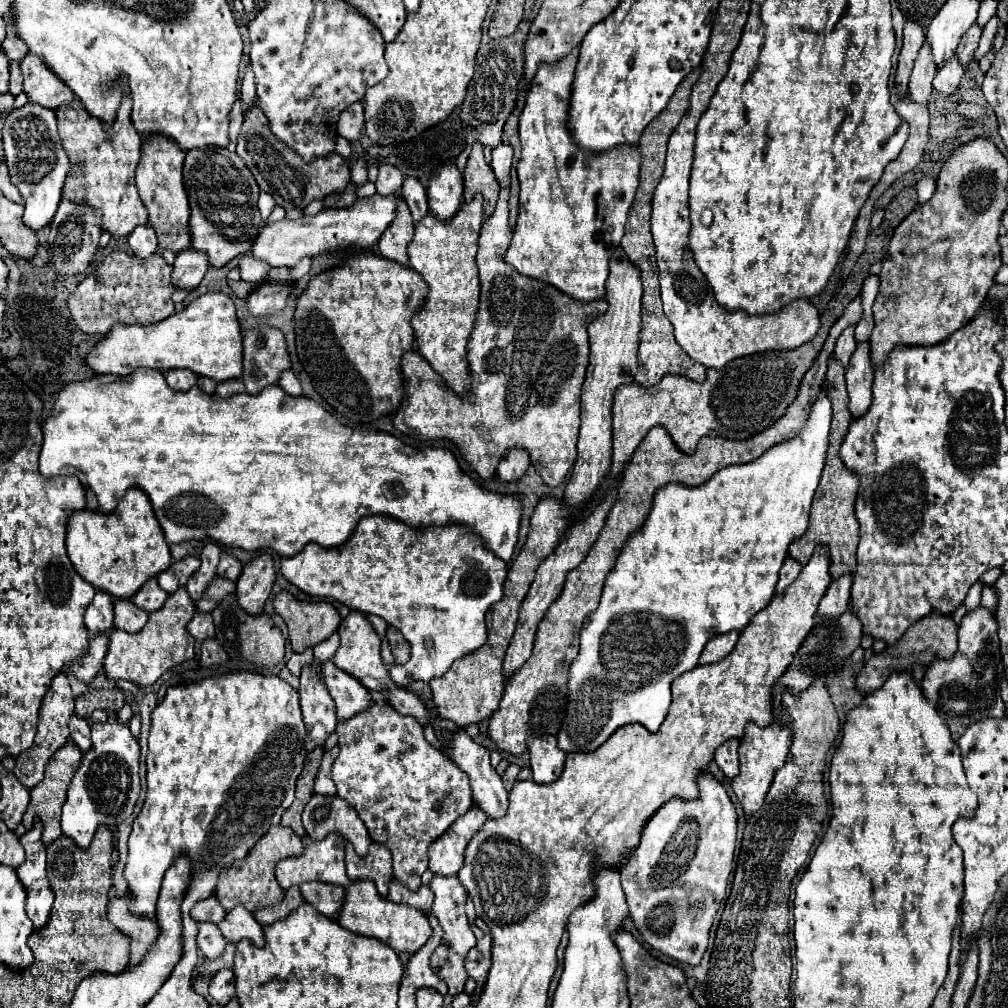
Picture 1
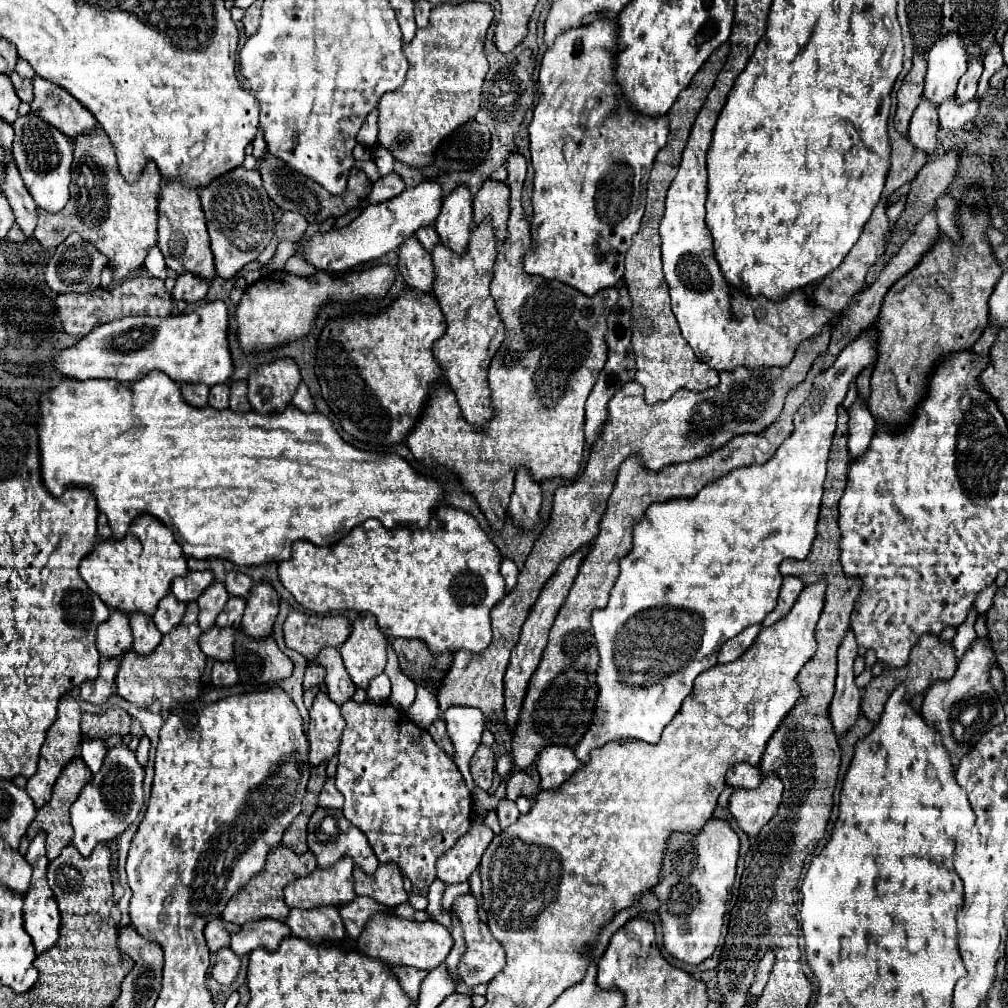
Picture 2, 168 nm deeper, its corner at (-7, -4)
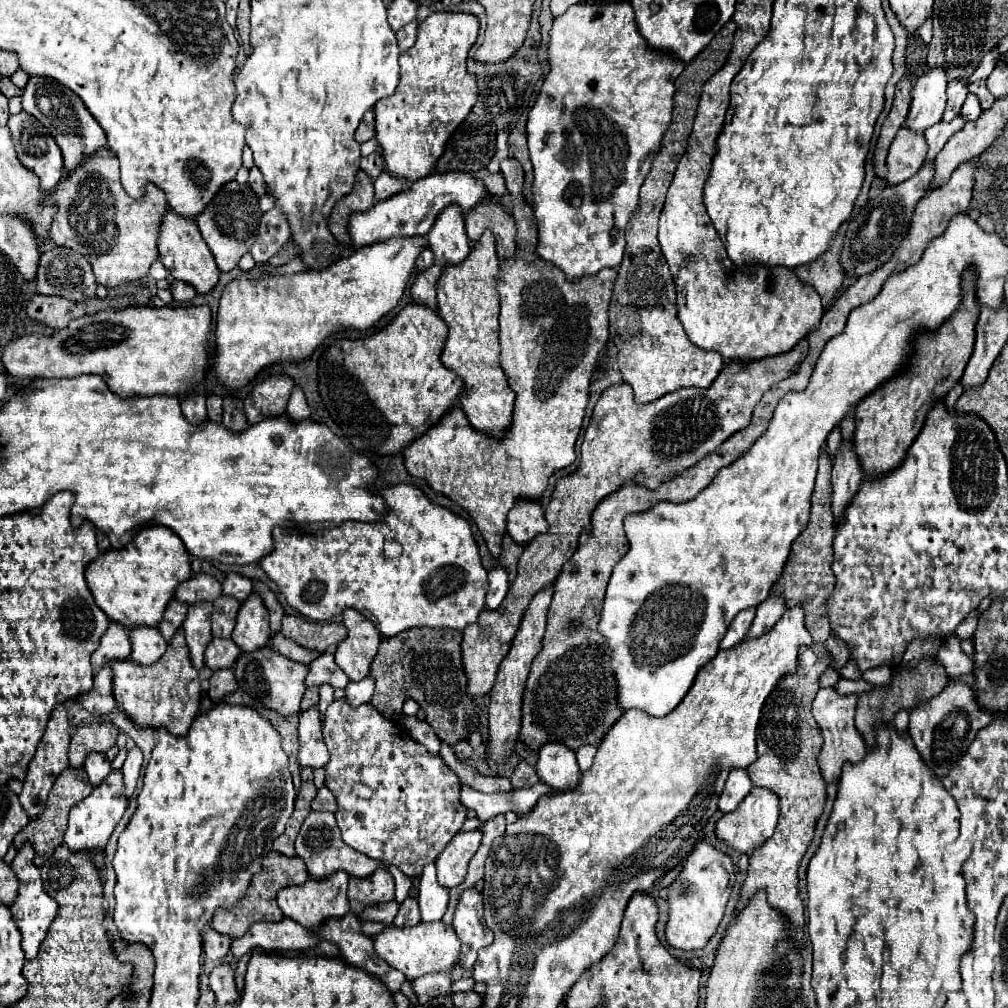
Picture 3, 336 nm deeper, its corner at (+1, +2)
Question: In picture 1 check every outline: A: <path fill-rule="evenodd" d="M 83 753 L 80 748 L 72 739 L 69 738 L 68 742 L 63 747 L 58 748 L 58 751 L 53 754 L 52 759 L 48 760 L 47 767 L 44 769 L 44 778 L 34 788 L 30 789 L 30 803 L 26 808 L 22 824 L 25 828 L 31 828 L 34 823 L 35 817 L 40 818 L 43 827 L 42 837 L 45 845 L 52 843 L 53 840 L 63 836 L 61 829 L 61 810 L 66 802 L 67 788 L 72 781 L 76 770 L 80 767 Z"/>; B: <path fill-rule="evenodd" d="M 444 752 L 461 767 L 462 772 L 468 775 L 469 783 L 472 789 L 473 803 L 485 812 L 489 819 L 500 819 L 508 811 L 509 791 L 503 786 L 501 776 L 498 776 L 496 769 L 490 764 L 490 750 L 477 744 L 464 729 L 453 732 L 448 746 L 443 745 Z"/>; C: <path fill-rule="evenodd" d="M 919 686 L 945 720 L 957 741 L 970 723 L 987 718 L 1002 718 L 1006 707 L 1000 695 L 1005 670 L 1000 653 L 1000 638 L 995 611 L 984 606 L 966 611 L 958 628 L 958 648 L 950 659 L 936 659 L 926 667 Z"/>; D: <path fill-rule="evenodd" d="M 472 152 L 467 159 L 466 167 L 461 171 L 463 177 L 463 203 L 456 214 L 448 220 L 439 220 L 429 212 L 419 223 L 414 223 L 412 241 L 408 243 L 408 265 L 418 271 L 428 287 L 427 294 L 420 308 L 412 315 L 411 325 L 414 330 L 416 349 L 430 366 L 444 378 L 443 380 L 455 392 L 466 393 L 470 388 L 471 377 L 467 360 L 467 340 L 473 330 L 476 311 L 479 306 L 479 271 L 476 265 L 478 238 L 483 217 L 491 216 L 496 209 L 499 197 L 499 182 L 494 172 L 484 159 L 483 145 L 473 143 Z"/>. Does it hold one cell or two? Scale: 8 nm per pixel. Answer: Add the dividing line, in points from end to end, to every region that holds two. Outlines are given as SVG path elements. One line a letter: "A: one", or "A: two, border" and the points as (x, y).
A: one
B: one
C: one
D: two, border (463, 201), (470, 200), (478, 193), (482, 197), (482, 213), (484, 215)

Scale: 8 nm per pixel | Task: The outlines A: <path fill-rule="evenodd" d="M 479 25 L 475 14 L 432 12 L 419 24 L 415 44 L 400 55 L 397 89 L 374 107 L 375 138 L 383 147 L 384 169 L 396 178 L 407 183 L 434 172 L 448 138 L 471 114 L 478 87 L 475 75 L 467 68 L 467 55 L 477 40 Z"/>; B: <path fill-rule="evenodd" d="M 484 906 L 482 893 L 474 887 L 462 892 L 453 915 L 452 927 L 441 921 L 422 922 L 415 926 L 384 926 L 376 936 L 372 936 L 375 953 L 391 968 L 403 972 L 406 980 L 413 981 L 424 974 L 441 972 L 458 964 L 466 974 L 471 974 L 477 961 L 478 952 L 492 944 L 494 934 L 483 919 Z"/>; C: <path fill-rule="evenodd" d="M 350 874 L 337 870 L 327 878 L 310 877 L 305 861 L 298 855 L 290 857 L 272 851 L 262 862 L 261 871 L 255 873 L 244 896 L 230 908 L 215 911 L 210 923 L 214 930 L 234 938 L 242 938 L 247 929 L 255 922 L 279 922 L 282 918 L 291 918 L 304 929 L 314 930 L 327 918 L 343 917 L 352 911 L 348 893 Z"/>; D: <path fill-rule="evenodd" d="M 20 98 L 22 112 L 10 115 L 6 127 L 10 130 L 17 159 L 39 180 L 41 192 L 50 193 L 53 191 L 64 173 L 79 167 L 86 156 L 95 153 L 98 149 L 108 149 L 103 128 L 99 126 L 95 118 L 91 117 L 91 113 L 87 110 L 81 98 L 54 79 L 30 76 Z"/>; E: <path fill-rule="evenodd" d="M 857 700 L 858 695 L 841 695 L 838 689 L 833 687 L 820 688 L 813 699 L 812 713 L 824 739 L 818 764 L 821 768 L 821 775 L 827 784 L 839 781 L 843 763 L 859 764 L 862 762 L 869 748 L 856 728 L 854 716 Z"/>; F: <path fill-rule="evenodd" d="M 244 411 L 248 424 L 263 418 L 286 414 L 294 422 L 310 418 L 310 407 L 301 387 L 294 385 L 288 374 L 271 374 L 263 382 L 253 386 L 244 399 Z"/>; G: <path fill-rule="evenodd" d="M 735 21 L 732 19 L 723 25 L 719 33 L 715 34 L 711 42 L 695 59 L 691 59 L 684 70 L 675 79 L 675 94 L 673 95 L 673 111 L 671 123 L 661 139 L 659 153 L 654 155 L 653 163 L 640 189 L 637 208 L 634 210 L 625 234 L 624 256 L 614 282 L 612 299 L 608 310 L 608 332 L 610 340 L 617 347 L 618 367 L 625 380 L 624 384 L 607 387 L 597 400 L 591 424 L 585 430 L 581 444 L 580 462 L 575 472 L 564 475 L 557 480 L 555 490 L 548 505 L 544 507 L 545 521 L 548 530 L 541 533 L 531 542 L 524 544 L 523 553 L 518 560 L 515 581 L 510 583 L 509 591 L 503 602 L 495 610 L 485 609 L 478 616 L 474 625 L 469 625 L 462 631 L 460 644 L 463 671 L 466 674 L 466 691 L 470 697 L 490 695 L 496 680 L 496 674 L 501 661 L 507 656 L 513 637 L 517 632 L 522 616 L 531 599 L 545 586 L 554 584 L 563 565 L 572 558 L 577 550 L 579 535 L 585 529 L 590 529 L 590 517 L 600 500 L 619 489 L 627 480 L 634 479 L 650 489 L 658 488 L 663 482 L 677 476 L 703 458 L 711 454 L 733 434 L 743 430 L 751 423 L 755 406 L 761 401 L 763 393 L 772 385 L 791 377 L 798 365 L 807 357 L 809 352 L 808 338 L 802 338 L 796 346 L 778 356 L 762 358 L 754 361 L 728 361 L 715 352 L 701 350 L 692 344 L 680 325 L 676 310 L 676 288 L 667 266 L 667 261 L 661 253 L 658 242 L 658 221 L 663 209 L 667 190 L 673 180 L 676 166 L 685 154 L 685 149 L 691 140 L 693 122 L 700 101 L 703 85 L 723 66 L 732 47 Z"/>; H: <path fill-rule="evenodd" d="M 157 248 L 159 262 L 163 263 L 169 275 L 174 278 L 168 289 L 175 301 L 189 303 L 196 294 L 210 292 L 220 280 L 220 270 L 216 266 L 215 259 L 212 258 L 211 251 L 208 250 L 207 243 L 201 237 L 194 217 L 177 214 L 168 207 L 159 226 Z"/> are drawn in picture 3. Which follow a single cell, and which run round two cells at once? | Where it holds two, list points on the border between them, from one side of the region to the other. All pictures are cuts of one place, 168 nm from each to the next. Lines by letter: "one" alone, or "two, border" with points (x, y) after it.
A: one
B: two, border (453, 927), (460, 944), (458, 963)
C: two, border (309, 877), (302, 883), (286, 885), (275, 895), (276, 904), (284, 916)
D: two, border (22, 111), (30, 113), (40, 121), (54, 139), (62, 154), (63, 169), (65, 171)
E: one
F: two, border (294, 385), (290, 389), (285, 406), (286, 413)
G: two, border (725, 362), (708, 386), (681, 387), (646, 403), (636, 401), (630, 386), (625, 382)
H: two, border (174, 280), (186, 281), (198, 292)

